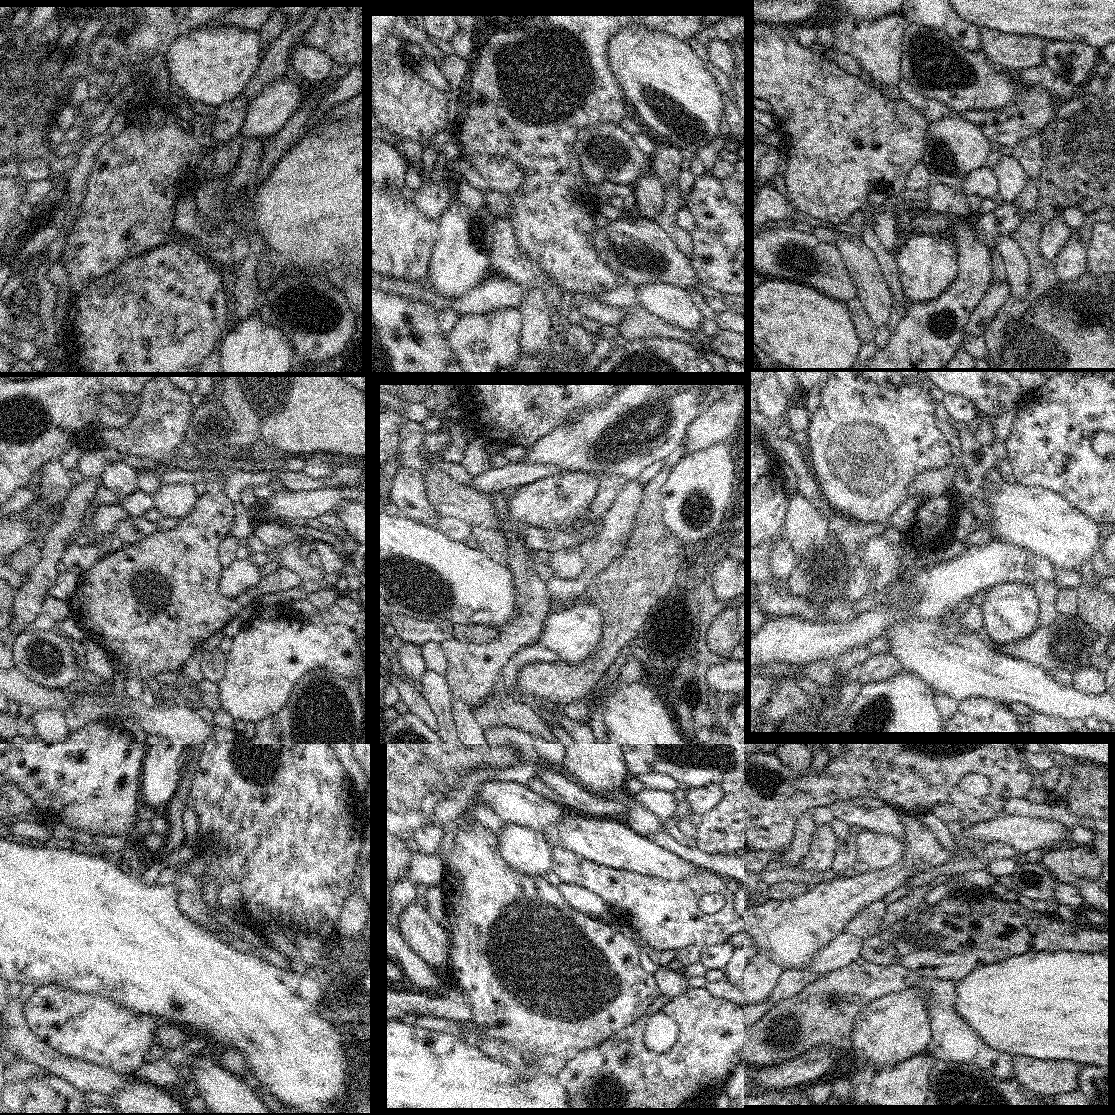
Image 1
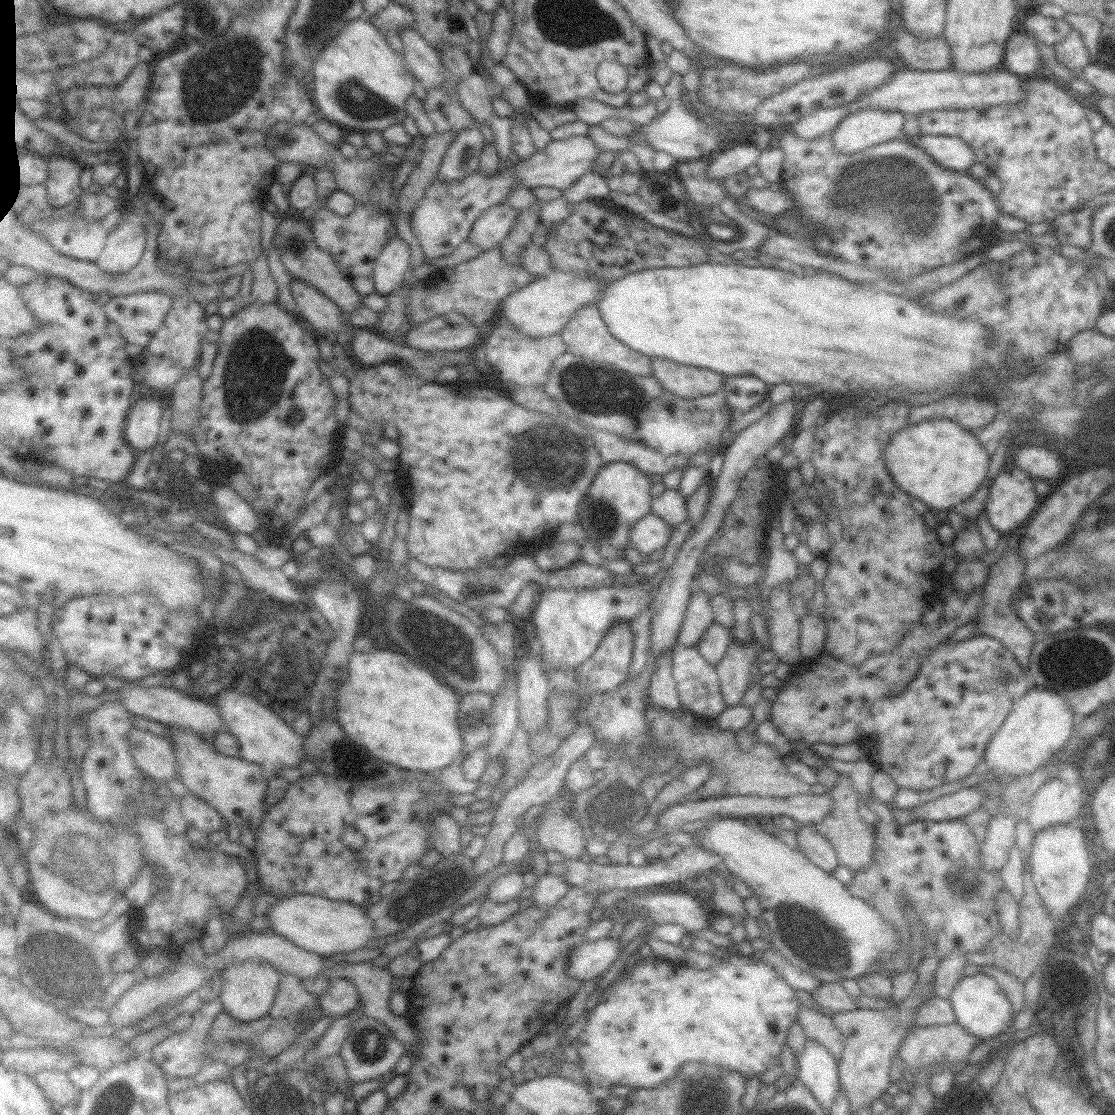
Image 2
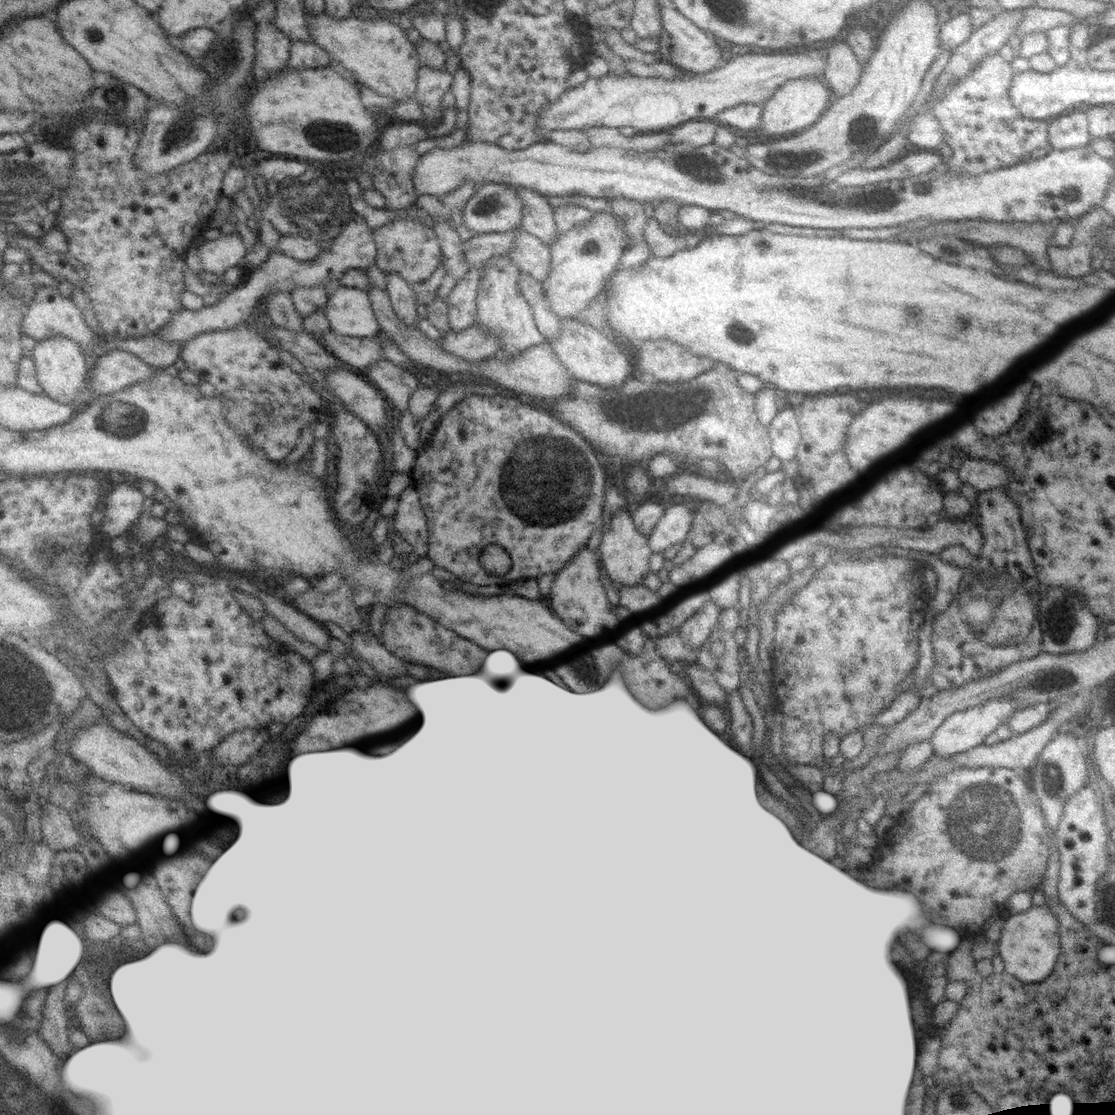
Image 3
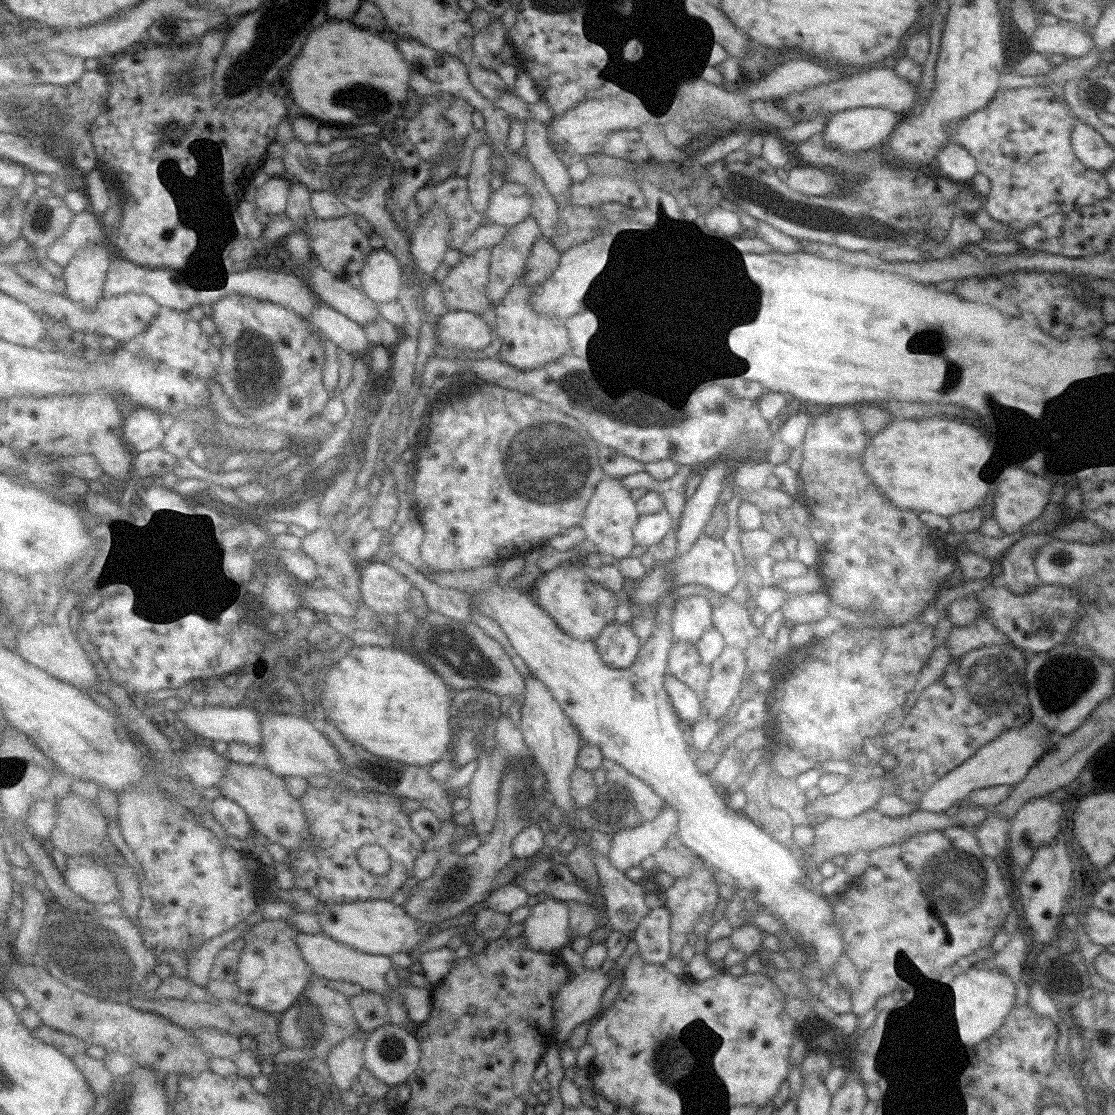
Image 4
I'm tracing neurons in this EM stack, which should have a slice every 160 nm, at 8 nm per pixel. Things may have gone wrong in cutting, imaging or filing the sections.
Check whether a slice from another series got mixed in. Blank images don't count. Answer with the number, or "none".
none

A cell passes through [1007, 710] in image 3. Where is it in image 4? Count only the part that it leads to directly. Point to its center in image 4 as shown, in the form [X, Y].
[1004, 762]

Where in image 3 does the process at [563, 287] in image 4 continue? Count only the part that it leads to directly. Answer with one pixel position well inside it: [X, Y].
[583, 261]

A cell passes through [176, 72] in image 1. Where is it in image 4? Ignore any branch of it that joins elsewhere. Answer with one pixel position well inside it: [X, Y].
[938, 467]

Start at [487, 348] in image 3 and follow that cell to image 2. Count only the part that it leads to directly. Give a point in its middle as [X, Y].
[452, 331]

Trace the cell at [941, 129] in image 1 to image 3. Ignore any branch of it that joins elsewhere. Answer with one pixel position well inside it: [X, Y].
[625, 554]

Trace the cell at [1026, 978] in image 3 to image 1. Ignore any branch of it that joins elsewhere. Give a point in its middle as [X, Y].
[571, 631]

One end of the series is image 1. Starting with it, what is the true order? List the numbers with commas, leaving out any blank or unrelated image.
1, 2, 4, 3

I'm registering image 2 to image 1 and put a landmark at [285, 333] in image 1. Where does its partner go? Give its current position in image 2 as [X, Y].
[1070, 680]

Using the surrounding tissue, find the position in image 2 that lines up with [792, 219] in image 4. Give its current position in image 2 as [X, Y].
[790, 232]

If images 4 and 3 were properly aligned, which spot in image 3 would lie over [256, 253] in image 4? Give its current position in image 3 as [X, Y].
[224, 299]

